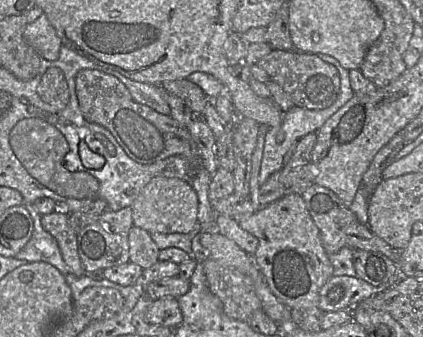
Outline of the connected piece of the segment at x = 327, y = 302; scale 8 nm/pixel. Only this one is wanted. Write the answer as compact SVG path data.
M357 276L330 277L319 291L319 308L326 312L350 310L358 303L386 290Z

